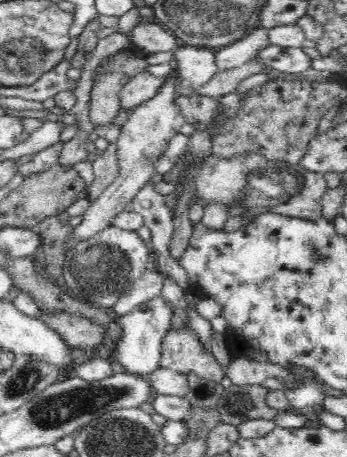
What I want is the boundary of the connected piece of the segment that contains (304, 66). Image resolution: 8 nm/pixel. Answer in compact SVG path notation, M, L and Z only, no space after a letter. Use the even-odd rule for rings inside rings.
M268 45L253 58L259 59L265 68L273 68L278 72L296 74L305 72L311 68L313 53L301 47L286 48L275 45Z

